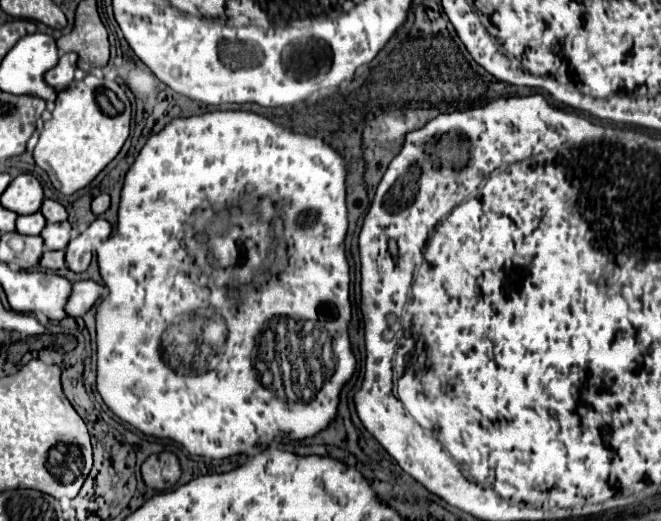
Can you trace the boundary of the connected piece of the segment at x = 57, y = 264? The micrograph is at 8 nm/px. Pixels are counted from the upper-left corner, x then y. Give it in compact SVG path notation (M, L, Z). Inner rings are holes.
M64 250L44 252L44 256L40 260L40 266L46 268L46 270L60 270L60 268L64 268Z

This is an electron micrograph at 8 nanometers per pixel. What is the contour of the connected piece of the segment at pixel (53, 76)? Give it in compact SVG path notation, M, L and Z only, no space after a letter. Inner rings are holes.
M70 52L70 54L62 54L58 66L46 72L46 80L48 80L48 84L52 84L56 90L64 90L64 88L74 80L76 62L78 62L78 54L74 54L74 52Z

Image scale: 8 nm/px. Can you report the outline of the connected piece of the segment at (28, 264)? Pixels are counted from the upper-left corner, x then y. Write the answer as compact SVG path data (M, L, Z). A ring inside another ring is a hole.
M16 234L22 238L22 250L16 252L14 256L14 264L18 264L20 268L28 270L28 268L34 268L44 252L44 242L40 236L22 236L22 234Z

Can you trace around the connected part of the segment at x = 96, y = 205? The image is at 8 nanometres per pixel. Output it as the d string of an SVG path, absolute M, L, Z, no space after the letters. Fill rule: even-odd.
M100 194L100 196L96 196L96 198L92 200L92 212L94 212L96 216L104 214L104 212L108 210L108 206L110 206L110 196L108 196L108 194Z

